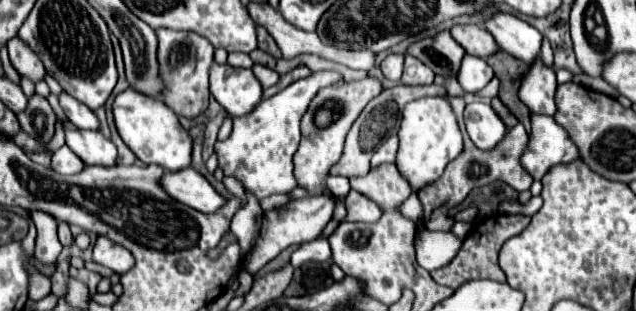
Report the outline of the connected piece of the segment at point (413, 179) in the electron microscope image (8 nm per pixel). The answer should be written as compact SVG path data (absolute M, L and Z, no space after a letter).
M421 97L405 105L403 117L401 117L401 127L399 127L399 153L397 153L397 169L399 173L409 181L411 187L425 187L425 183L433 183L433 179L439 179L443 169L463 151L463 137L459 131L457 117L451 109L451 103L447 97Z

